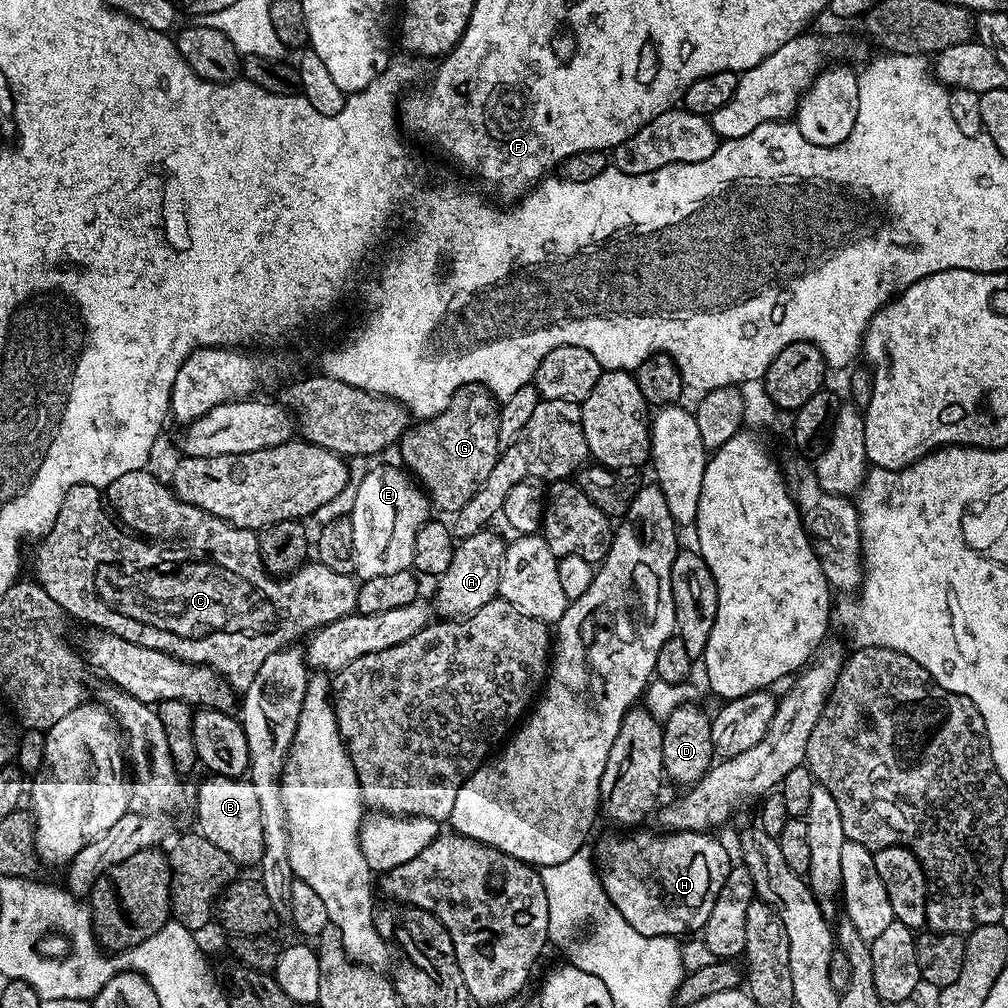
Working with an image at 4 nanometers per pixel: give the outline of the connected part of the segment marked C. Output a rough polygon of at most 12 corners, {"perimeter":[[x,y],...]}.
{"perimeter":[[151,471],[79,484],[36,548],[69,617],[250,686],[356,612],[319,562]]}

